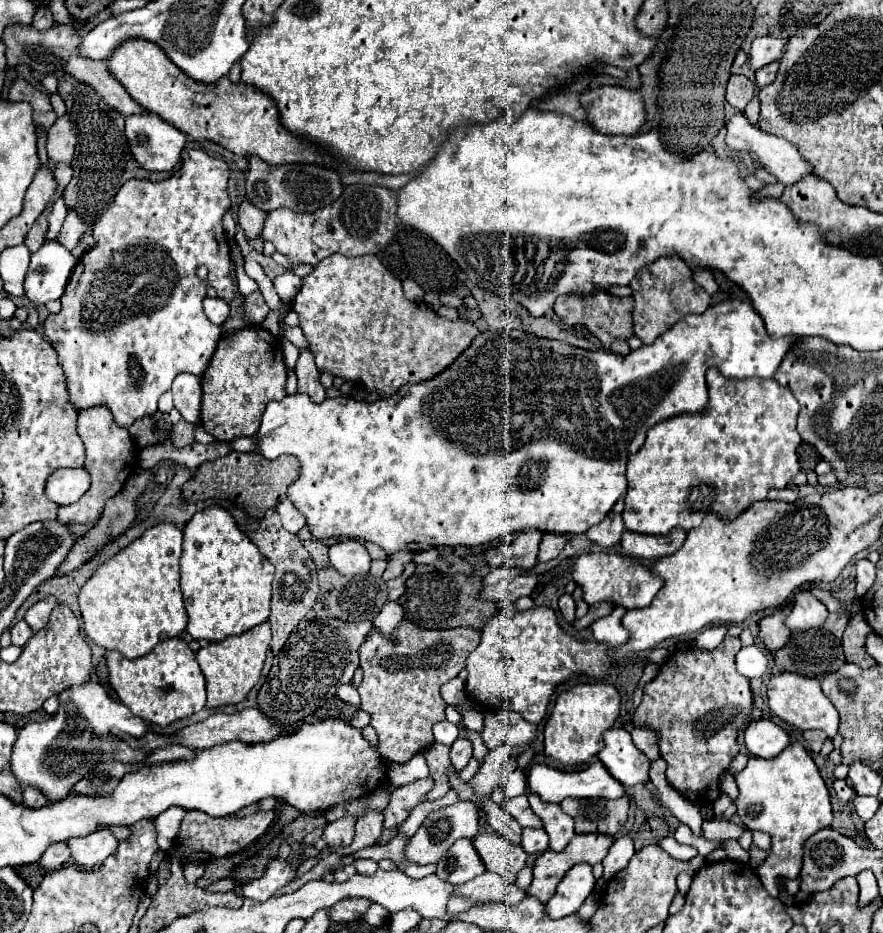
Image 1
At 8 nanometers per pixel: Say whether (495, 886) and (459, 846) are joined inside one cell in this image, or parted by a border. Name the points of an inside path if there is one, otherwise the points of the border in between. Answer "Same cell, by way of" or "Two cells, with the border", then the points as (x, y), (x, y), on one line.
Two cells, with the border (455, 887), (459, 886), (460, 884), (465, 884), (466, 882), (472, 881), (474, 878), (481, 876), (482, 874), (484, 874), (484, 872), (487, 871)

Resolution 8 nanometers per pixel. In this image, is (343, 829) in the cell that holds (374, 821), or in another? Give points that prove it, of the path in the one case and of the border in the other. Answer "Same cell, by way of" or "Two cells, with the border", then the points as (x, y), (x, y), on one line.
Two cells, with the border (334, 850), (338, 849), (339, 847), (347, 848), (348, 846), (350, 846), (350, 844), (352, 844), (355, 836), (355, 825), (357, 821)

